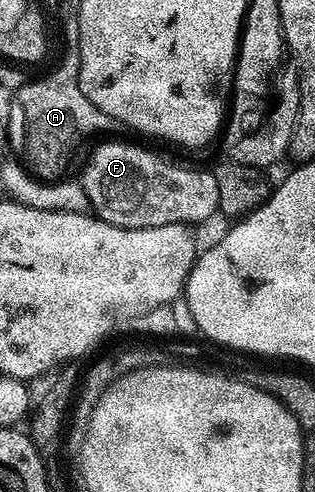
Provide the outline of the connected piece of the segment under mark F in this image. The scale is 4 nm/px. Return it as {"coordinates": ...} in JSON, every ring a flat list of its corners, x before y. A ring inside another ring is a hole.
{"coordinates":[[112,140,96,145,98,148,90,154,85,164,85,173,79,176,81,189,87,194,98,220,106,220,109,224,124,228,150,228,168,224,197,226,200,220,218,211,219,186,212,171,184,168,137,144,120,144]]}

